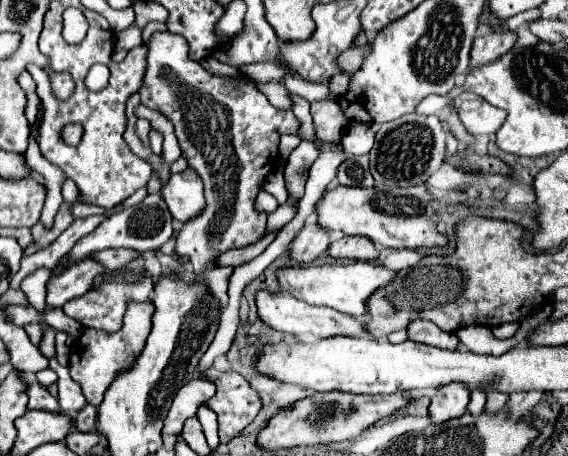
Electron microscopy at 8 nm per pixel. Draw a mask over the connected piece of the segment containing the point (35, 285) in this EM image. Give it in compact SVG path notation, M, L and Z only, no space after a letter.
M40 268L22 282L22 292L28 296L28 302L40 312L44 308L44 296L46 296L46 282L52 276L48 268Z

